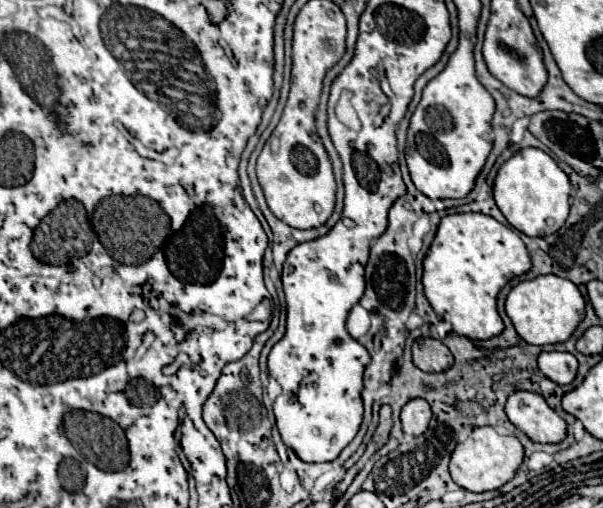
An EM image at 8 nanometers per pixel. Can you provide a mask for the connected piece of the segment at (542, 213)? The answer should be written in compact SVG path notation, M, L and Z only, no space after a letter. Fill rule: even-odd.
M522 148L506 160L494 180L494 200L510 226L526 236L550 236L568 218L570 180L552 156L538 148Z

